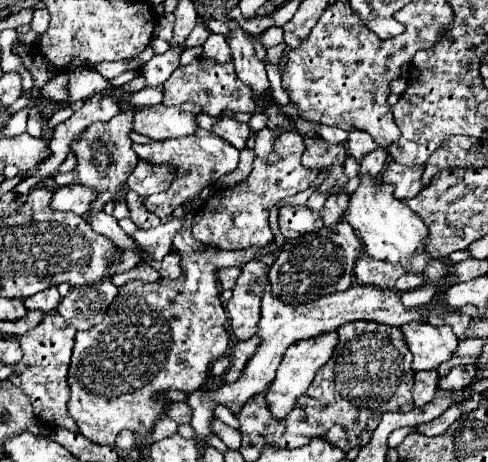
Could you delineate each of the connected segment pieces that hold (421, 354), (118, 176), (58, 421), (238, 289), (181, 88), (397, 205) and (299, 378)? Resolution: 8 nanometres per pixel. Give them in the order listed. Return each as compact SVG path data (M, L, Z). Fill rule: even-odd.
M412 321L400 329L408 349L414 355L414 371L436 369L440 363L448 361L458 347L458 337L448 327L432 327L428 323Z
M132 107L128 111L122 111L106 123L92 123L76 141L72 141L70 151L78 159L76 171L78 171L80 183L100 191L100 201L96 201L96 205L92 205L90 213L102 211L106 201L116 199L118 191L124 191L124 183L138 163L138 157L132 149L132 139L130 139L132 117L134 117L136 111L140 111L140 107Z
M50 311L44 315L44 319L24 333L20 337L20 347L24 351L24 357L20 363L14 365L10 381L16 387L22 387L34 407L34 415L38 421L46 423L50 431L54 429L68 429L72 433L78 433L76 421L68 415L68 399L70 399L70 387L68 387L68 367L70 367L70 357L72 357L72 347L74 347L74 337L76 329L64 321L60 315L52 315L56 311Z
M258 259L248 261L242 267L242 275L228 301L228 313L232 331L238 339L250 339L258 333L260 321L260 299L264 293L264 283L268 281L268 265Z
M196 59L188 65L180 65L172 77L164 83L164 105L180 105L192 101L202 107L202 111L210 117L220 117L224 111L232 113L254 113L256 101L252 97L252 91L236 77L236 71L232 69L232 63L214 63Z
M360 175L360 185L350 195L348 213L344 221L348 221L356 229L356 233L364 243L364 251L370 257L408 265L408 257L412 257L412 253L424 253L422 241L428 235L426 225L416 213L412 213L408 205L404 205L394 197L392 185L382 183L380 179Z
M330 331L330 333L320 335L320 337L310 337L310 339L296 341L286 349L284 359L278 367L276 379L270 383L270 391L268 391L268 405L270 405L270 411L276 419L284 419L290 413L292 405L296 403L296 397L300 397L300 393L304 393L308 389L316 371L332 357L336 345L338 345L338 333Z

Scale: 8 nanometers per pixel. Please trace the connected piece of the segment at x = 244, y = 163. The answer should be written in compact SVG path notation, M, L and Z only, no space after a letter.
M243 150L240 153L240 161L236 170L228 175L222 176L214 187L216 190L225 189L226 187L233 187L248 177L252 170L252 165L256 157L254 151Z

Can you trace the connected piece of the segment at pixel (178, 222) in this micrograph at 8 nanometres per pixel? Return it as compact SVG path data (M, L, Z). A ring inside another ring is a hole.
M172 219L168 223L158 225L156 229L148 229L148 231L138 229L136 233L130 235L130 239L142 251L146 251L154 261L160 261L160 259L164 259L164 255L170 253L172 237L180 231L180 227L182 227L182 219Z

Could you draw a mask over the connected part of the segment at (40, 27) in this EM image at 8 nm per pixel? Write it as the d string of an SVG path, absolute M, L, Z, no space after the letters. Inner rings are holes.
M36 9L36 11L34 11L34 19L32 19L32 23L30 23L32 31L44 33L44 31L48 29L48 23L50 23L50 13L48 13L48 9Z

